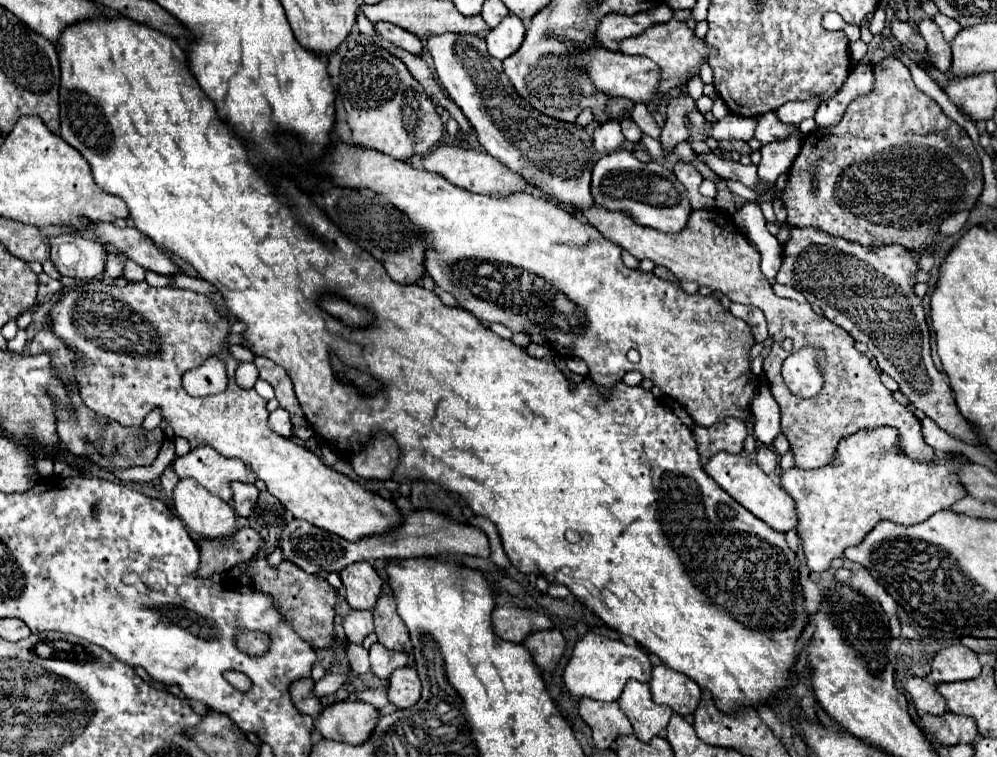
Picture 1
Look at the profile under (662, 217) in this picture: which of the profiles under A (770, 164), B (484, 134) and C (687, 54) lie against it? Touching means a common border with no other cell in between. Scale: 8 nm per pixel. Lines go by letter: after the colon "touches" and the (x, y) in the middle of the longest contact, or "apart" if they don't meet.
A: apart
B: touches (590, 179)
C: apart

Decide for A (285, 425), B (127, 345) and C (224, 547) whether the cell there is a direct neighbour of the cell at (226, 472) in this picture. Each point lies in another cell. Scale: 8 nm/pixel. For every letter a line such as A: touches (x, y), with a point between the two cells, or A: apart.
A: apart
B: touches (229, 457)
C: apart

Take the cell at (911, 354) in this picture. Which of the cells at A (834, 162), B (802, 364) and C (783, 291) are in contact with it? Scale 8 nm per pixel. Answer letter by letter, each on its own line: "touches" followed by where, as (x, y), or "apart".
A: touches (852, 241)
B: apart
C: touches (794, 287)

